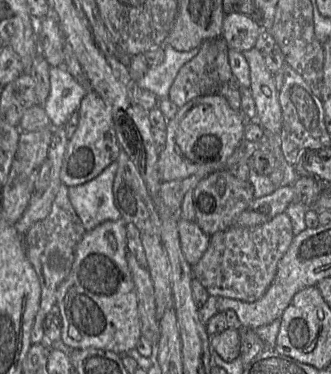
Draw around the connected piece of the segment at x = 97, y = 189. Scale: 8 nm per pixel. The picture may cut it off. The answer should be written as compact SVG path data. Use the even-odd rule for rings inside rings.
M114 161L94 179L68 187L70 202L86 231L107 220L121 219L113 196L113 182L117 168L118 163Z

